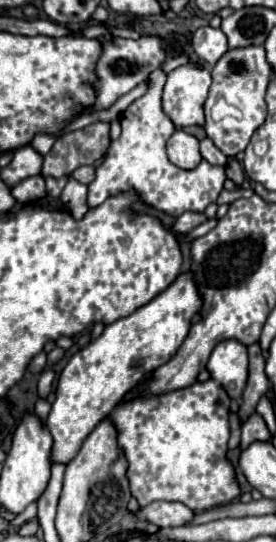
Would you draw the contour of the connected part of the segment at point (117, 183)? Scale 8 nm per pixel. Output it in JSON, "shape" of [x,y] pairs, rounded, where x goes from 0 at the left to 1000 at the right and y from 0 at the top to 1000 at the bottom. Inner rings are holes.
{"shape":[[[583,127],[554,131],[540,138],[540,168],[511,179],[511,183],[489,183],[446,208],[438,208],[438,253],[424,260],[402,264],[373,301],[351,308],[351,327],[344,334],[322,341],[322,382],[351,382],[366,378],[395,360],[424,360],[424,356],[446,356],[460,349],[489,349],[511,356],[511,371],[554,378],[562,386],[576,389],[598,389],[612,397],[634,397],[649,400],[656,393],[670,389],[743,389],[743,382],[757,375],[779,375],[793,356],[808,352],[808,338],[815,338],[815,312],[808,308],[786,308],[786,304],[764,304],[750,297],[728,297],[707,312],[649,312],[634,308],[612,293],[605,293],[605,282],[598,282],[598,260],[620,253],[634,244],[627,227],[612,223],[612,216],[583,205],[583,164],[598,157],[598,135],[583,135]]]}

